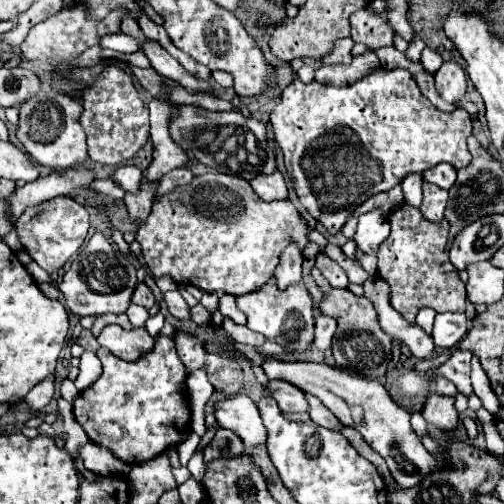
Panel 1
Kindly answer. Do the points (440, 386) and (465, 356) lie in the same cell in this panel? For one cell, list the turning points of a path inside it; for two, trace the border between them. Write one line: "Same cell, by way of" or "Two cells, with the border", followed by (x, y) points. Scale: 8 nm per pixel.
Two cells, with the border (435, 378), (437, 378), (437, 376), (442, 376), (446, 379), (449, 379), (457, 387), (458, 393)

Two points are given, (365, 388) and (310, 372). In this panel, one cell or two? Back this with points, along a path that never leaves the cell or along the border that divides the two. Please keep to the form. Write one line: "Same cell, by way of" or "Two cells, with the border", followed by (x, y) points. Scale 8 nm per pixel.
Same cell, by way of (338, 380)

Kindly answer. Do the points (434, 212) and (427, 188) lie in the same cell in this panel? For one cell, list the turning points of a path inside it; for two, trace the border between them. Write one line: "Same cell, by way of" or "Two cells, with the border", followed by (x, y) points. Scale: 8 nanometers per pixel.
Same cell, by way of (433, 199)

